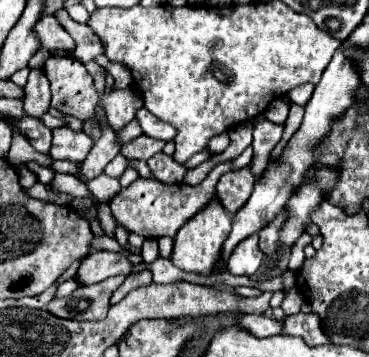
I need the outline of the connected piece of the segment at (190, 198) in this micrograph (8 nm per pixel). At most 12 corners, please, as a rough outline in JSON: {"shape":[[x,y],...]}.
{"shape":[[216,166],[198,186],[138,178],[110,200],[128,232],[174,238],[214,198]]}

